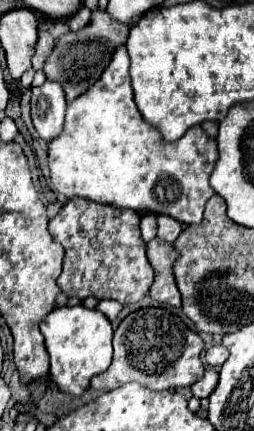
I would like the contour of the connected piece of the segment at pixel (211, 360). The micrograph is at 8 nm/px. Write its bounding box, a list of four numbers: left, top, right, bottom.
[205,344,229,368]

